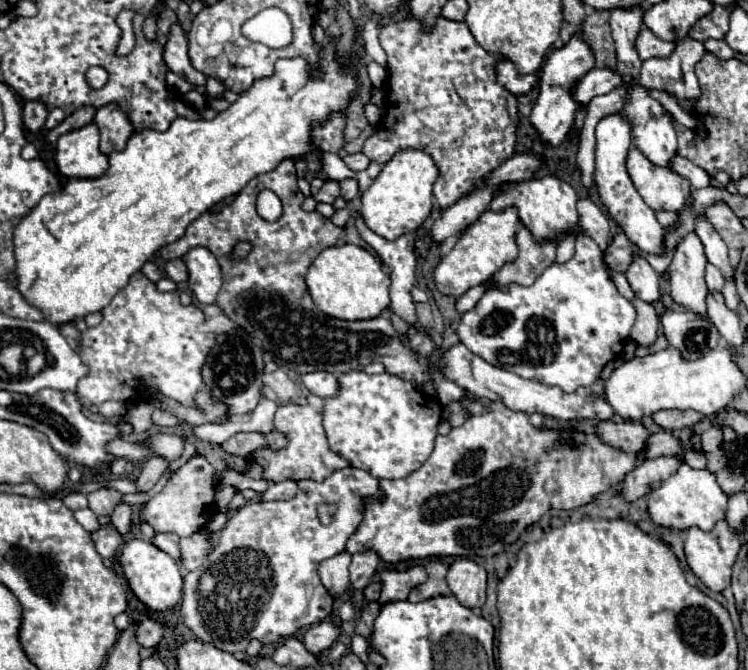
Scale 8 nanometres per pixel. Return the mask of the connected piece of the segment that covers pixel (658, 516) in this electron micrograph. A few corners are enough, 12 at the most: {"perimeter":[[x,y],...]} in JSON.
{"perimeter":[[683,464],[651,490],[649,516],[711,530],[729,496],[715,474]]}

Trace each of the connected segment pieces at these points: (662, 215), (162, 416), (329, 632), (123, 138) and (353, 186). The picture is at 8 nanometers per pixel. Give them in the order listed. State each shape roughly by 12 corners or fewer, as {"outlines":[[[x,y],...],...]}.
{"outlines":[[[657,212],[657,220],[665,230],[677,224],[677,212]],[[153,412],[153,422],[159,426],[179,426],[179,418],[163,412]],[[333,622],[313,624],[305,632],[309,652],[325,652],[339,638]],[[117,104],[101,106],[101,150],[121,150],[133,134],[129,116]],[[355,180],[341,182],[341,198],[353,200],[359,192]]]}

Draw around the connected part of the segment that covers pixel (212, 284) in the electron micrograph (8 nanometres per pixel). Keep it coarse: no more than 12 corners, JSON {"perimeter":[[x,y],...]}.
{"perimeter":[[203,246],[187,252],[189,288],[201,304],[221,290],[217,258]]}

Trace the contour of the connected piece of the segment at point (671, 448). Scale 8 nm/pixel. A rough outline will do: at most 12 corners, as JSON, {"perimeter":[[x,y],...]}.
{"perimeter":[[661,430],[649,438],[643,458],[683,454],[683,444]]}

